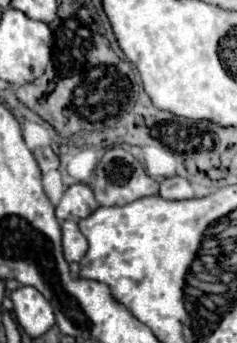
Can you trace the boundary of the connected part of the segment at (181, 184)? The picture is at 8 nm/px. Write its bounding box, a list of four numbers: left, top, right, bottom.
[160,176,194,200]

